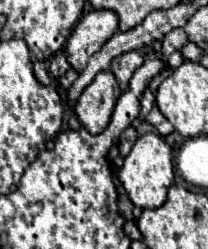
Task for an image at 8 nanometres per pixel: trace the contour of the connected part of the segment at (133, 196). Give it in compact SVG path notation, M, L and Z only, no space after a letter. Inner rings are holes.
M147 133L147 135L139 137L135 141L133 149L129 151L129 155L125 157L125 163L119 171L119 179L121 179L129 199L133 201L133 205L143 207L143 209L161 207L167 199L169 187L173 185L173 151L167 145L167 141L155 133Z

